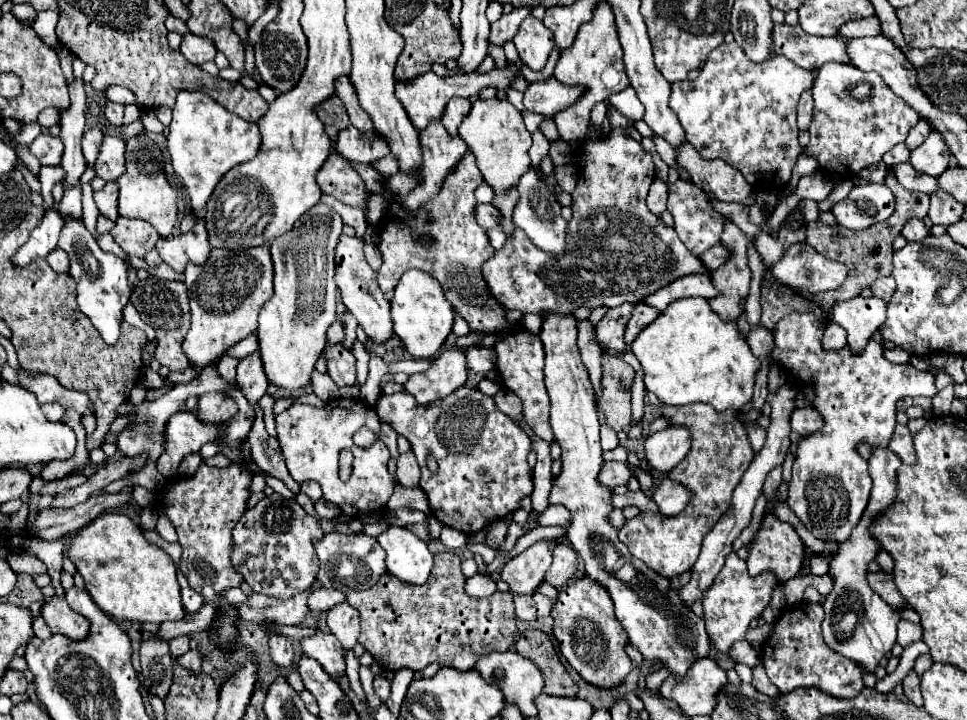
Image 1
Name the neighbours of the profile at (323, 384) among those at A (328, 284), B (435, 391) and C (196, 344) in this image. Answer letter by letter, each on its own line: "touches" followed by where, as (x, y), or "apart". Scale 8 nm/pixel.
A: touches (310, 377)
B: apart
C: apart

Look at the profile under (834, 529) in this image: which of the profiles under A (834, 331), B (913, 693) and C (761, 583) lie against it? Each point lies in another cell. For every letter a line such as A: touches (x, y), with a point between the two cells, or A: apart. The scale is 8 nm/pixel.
A: touches (824, 348)
B: apart
C: apart

